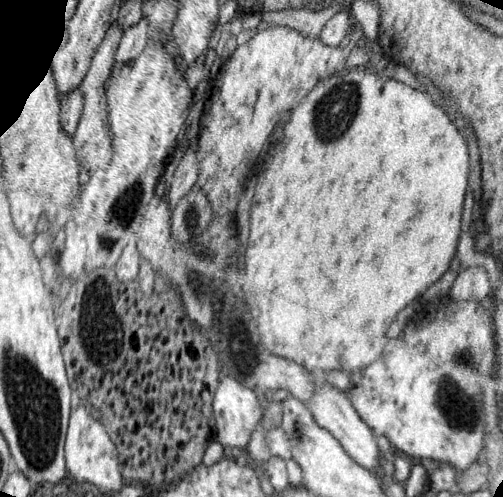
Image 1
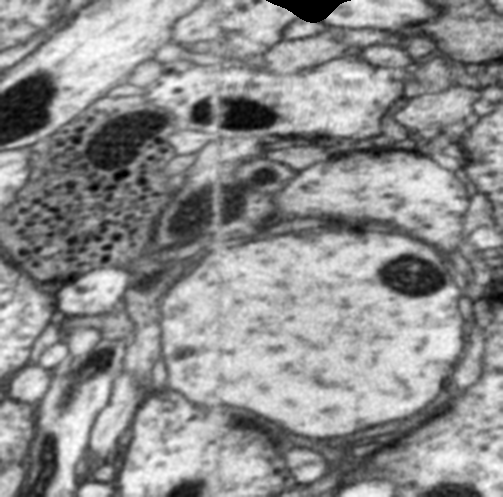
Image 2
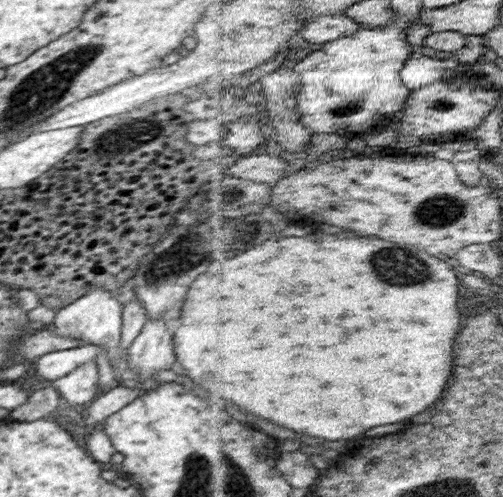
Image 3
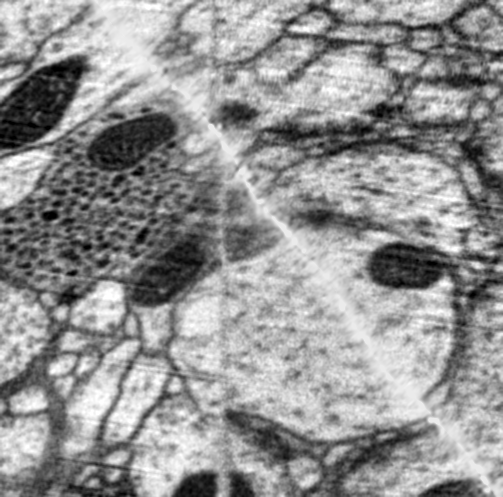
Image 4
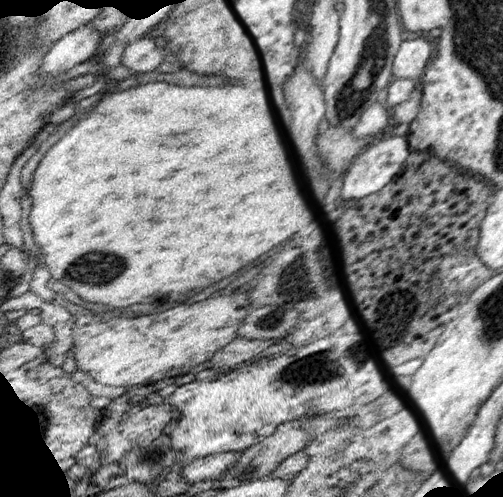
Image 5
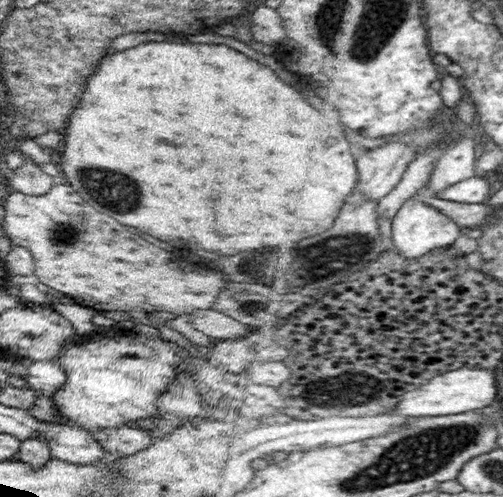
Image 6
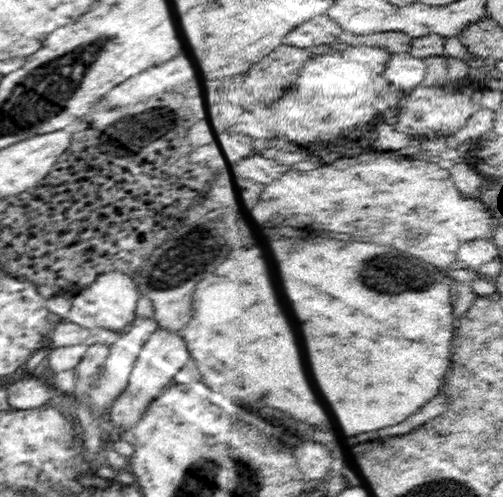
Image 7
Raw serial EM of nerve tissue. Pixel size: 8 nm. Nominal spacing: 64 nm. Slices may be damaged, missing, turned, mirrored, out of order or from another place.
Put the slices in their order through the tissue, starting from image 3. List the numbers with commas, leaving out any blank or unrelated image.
3, 6, 7, 4, 1, 2, 5

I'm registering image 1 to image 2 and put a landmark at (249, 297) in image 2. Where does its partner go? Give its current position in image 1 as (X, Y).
(295, 269)

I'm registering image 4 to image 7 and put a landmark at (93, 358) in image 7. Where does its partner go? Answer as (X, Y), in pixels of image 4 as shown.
(88, 368)

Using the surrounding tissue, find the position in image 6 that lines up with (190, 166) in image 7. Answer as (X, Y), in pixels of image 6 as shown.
(296, 344)

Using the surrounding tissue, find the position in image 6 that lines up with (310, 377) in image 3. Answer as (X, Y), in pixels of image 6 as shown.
(230, 109)

